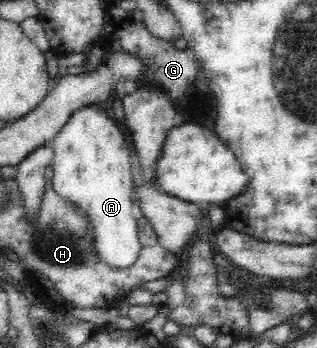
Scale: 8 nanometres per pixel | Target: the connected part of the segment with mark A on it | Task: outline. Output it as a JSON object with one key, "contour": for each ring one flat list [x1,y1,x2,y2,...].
{"contour":[[109,104,104,107,80,107,47,145,53,148,54,190,88,217,100,259,108,267,123,269,140,256,138,214,133,201,128,144,122,130,107,114]]}

